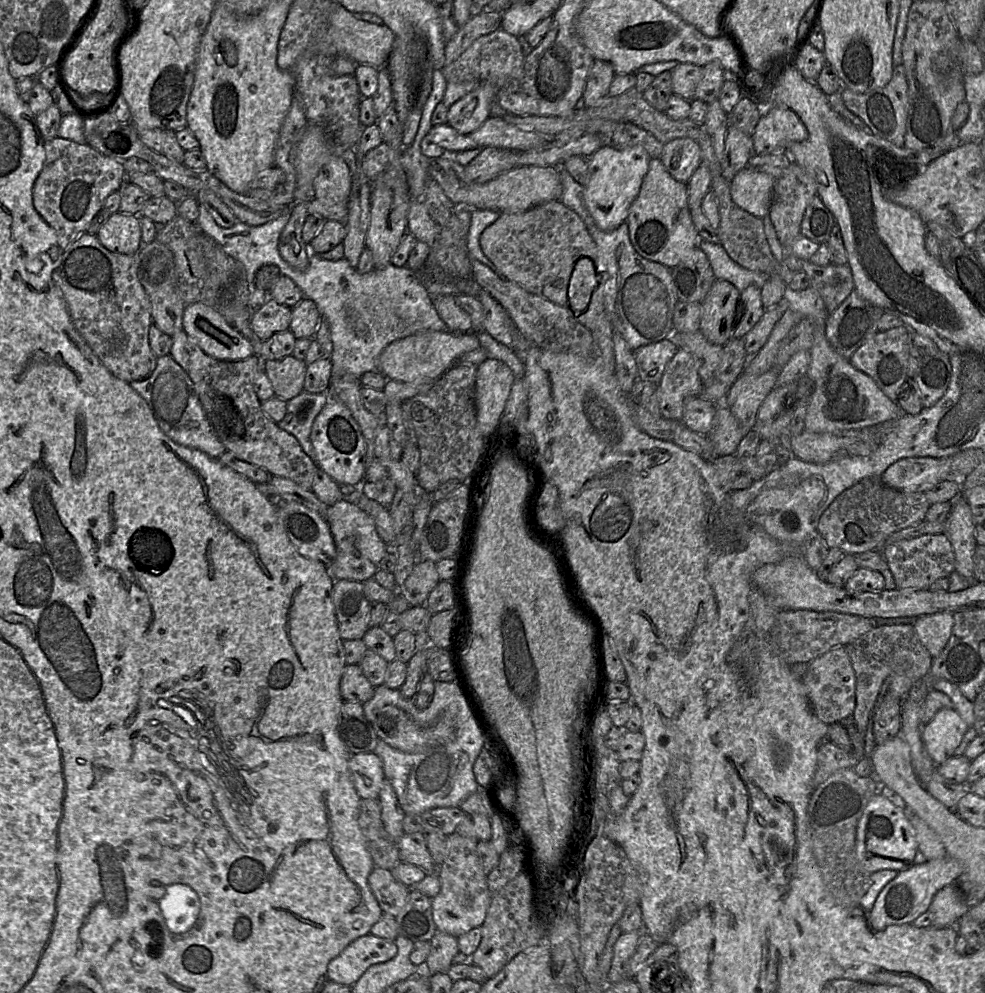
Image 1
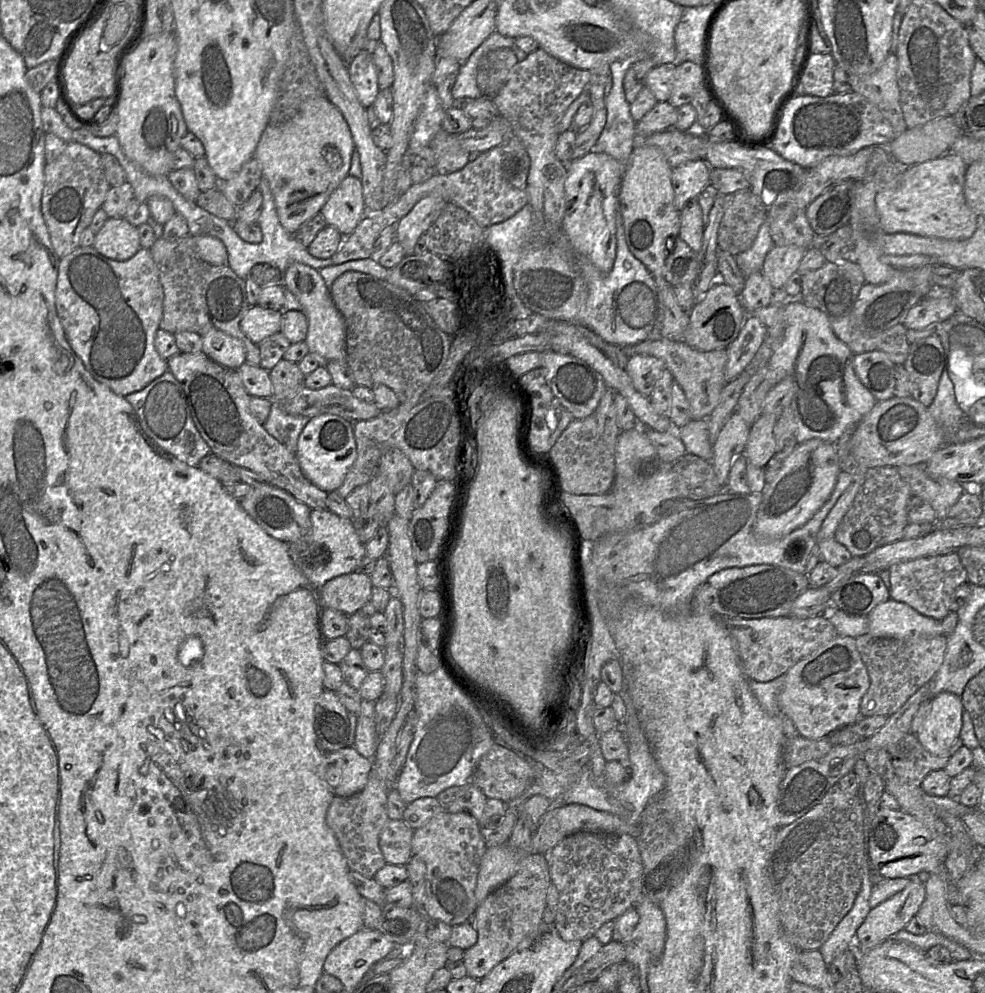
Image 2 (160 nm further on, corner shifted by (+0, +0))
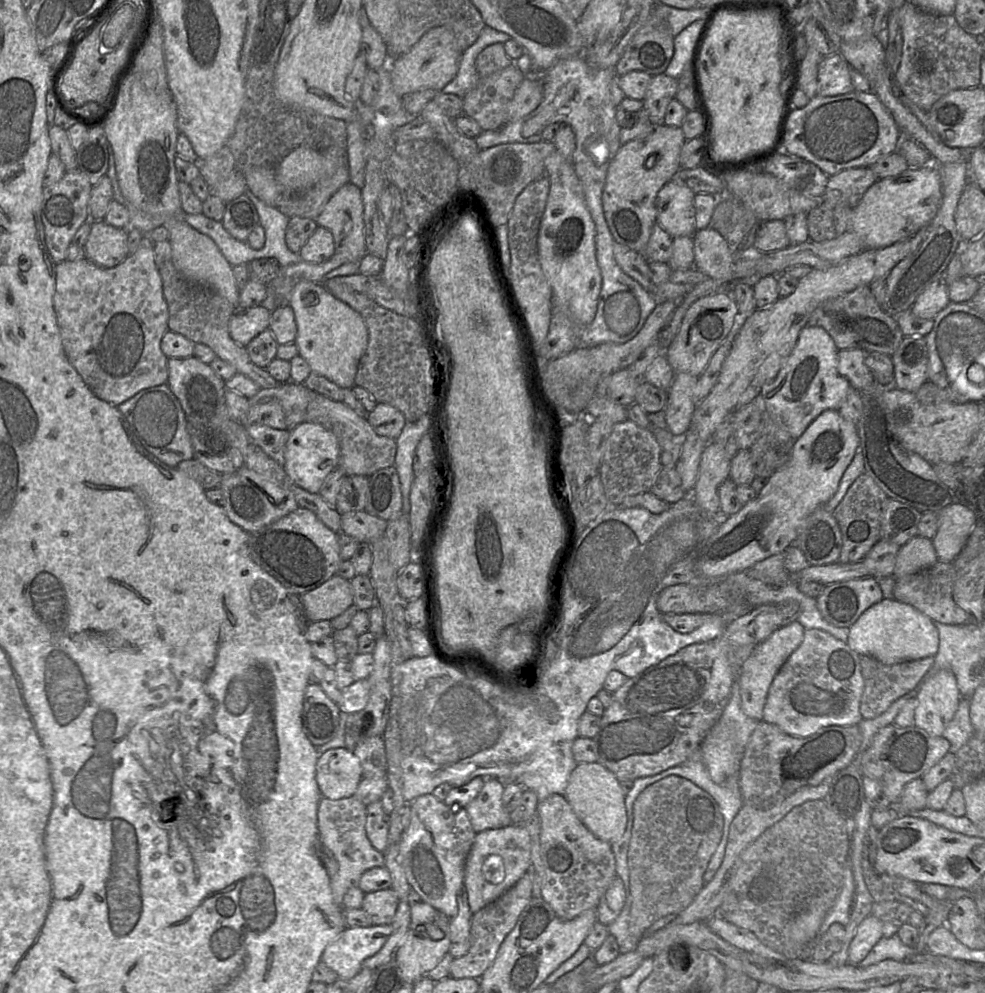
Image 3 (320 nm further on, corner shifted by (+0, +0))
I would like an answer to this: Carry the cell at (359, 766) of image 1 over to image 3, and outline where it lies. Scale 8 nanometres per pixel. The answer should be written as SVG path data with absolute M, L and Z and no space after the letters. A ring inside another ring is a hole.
M330 749L319 756L316 781L323 798L350 798L355 794L362 779L360 760L347 749Z

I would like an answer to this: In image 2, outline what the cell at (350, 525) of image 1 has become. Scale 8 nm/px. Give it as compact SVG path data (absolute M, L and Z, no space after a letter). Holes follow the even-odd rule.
M311 509L311 529L301 539L289 543L289 552L297 569L317 588L329 580L355 571L365 555L365 544L360 540L351 519L342 518L329 509Z

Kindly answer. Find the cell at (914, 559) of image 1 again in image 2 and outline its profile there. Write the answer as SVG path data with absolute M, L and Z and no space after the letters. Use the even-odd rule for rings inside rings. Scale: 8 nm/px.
M957 552L897 563L891 566L889 571L890 598L938 621L942 621L950 612L949 600L955 589L967 581L967 572Z

